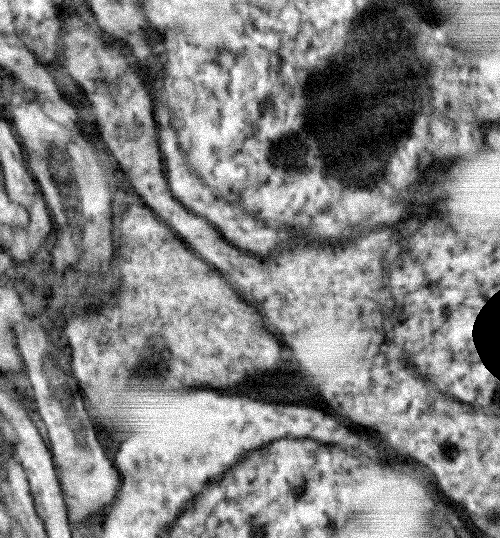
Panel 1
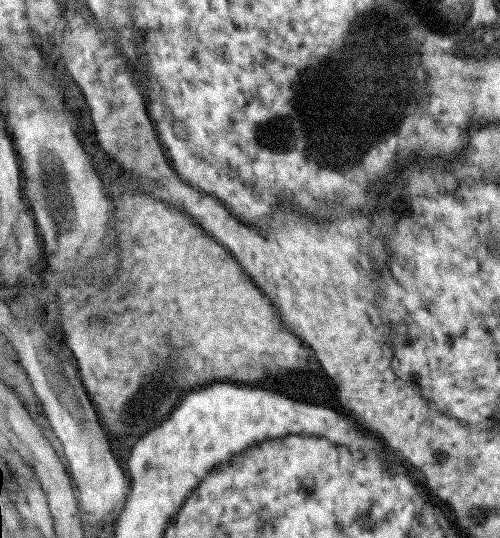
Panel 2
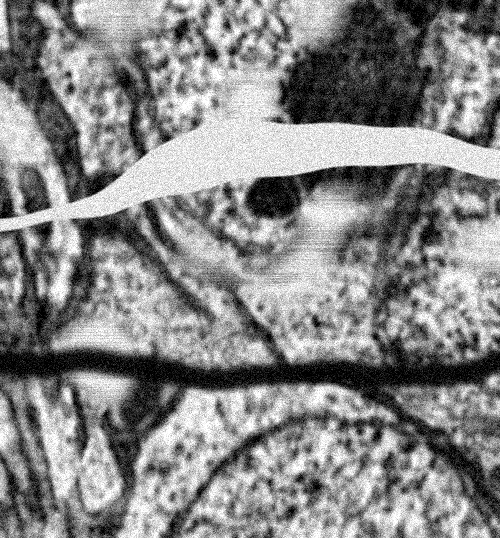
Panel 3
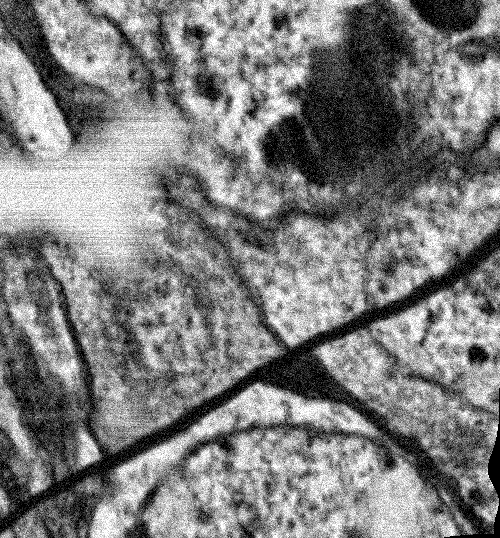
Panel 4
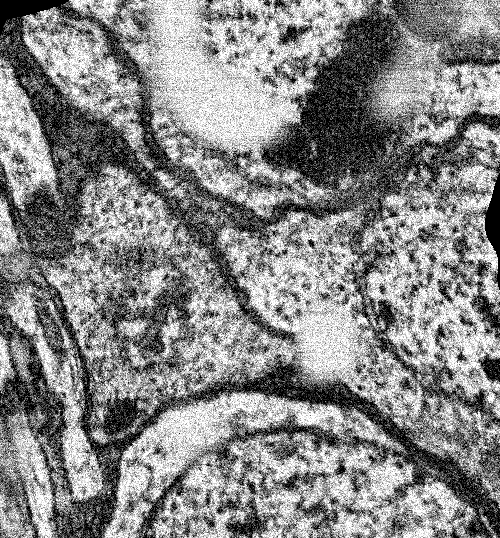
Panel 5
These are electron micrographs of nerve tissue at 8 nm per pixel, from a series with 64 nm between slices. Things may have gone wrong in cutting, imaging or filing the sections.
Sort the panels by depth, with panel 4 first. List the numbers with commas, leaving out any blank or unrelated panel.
4, 5, 3, 2, 1

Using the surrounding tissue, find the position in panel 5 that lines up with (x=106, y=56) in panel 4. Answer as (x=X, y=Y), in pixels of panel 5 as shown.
(x=89, y=53)

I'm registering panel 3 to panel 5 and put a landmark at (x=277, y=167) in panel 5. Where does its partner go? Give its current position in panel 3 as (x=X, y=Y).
(x=264, y=218)

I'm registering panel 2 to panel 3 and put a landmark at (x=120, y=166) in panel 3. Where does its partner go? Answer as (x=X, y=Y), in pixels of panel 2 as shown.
(x=137, y=140)

